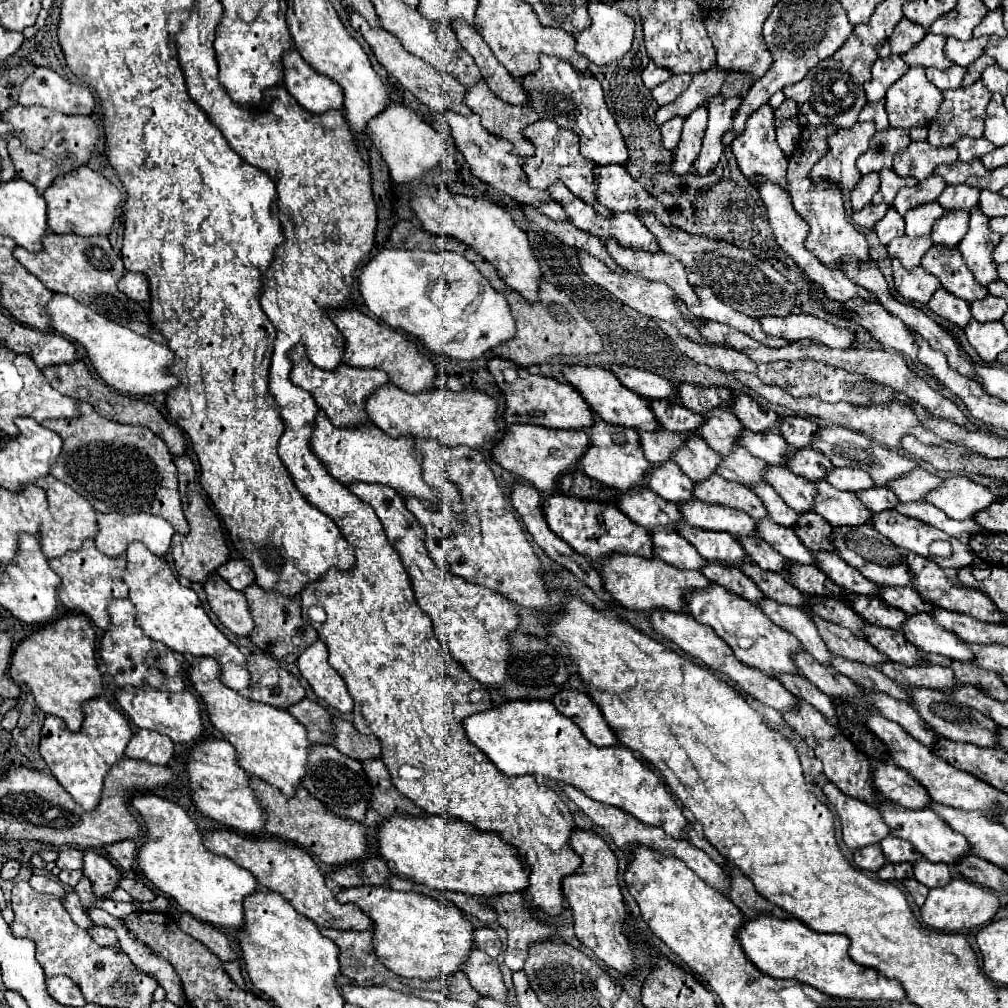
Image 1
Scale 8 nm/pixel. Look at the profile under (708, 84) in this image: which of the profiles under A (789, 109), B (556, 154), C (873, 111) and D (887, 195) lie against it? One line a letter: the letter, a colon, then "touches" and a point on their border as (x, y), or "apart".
A: apart
B: apart
C: apart
D: apart

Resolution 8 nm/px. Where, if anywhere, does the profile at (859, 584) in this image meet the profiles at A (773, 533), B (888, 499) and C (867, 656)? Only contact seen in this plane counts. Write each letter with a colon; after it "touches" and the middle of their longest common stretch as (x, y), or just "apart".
A: touches (815, 558)
B: apart
C: apart

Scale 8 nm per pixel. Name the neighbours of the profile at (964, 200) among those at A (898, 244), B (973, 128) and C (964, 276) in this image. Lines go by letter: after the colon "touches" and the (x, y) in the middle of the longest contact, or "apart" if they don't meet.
A: apart
B: apart
C: apart

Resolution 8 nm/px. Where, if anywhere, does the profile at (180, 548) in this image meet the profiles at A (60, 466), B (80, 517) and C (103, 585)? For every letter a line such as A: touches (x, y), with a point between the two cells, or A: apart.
A: touches (180, 499)
B: apart
C: apart

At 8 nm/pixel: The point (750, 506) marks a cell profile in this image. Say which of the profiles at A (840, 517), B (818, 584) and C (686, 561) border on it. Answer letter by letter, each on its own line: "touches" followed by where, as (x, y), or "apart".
A: apart
B: apart
C: apart

